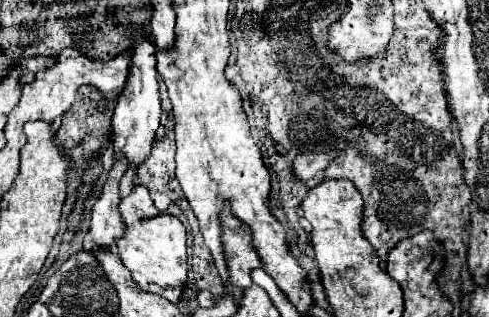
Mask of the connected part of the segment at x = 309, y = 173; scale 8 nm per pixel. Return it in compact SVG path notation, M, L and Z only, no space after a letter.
M338 150L332 152L304 152L298 154L294 160L294 174L300 182L306 182L306 186L314 186L322 180L322 172L330 164L330 158L338 154Z

